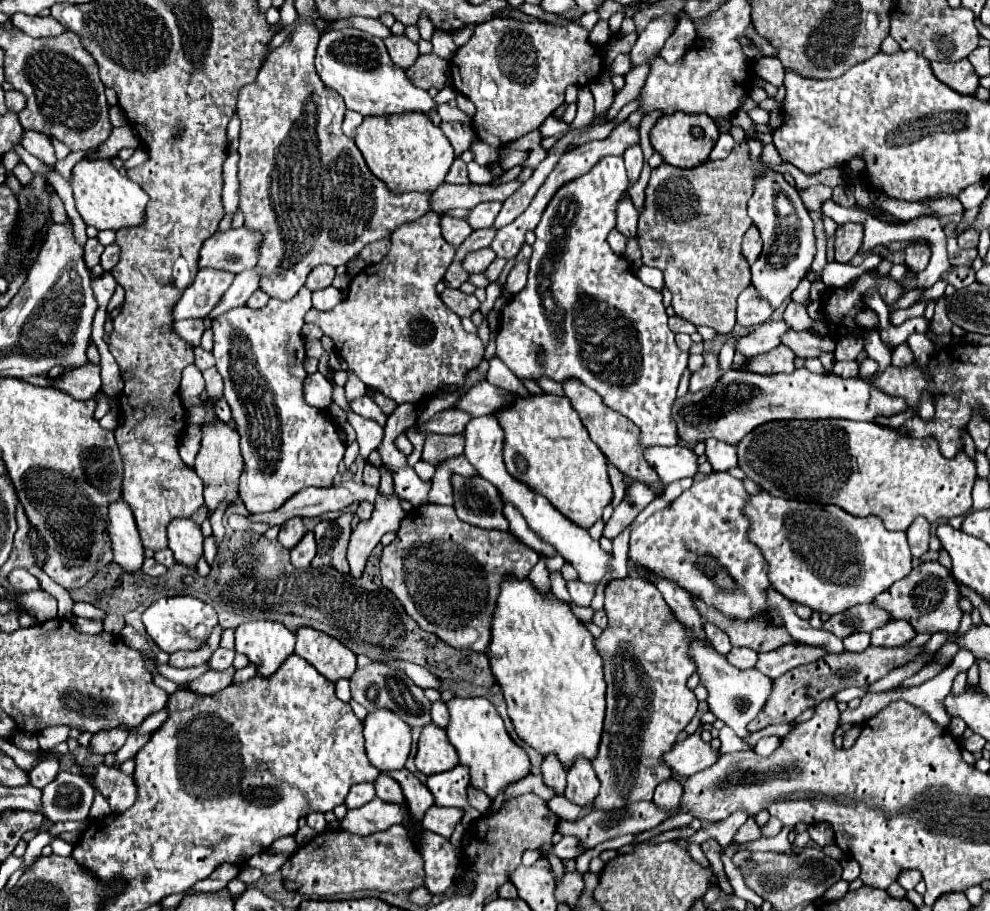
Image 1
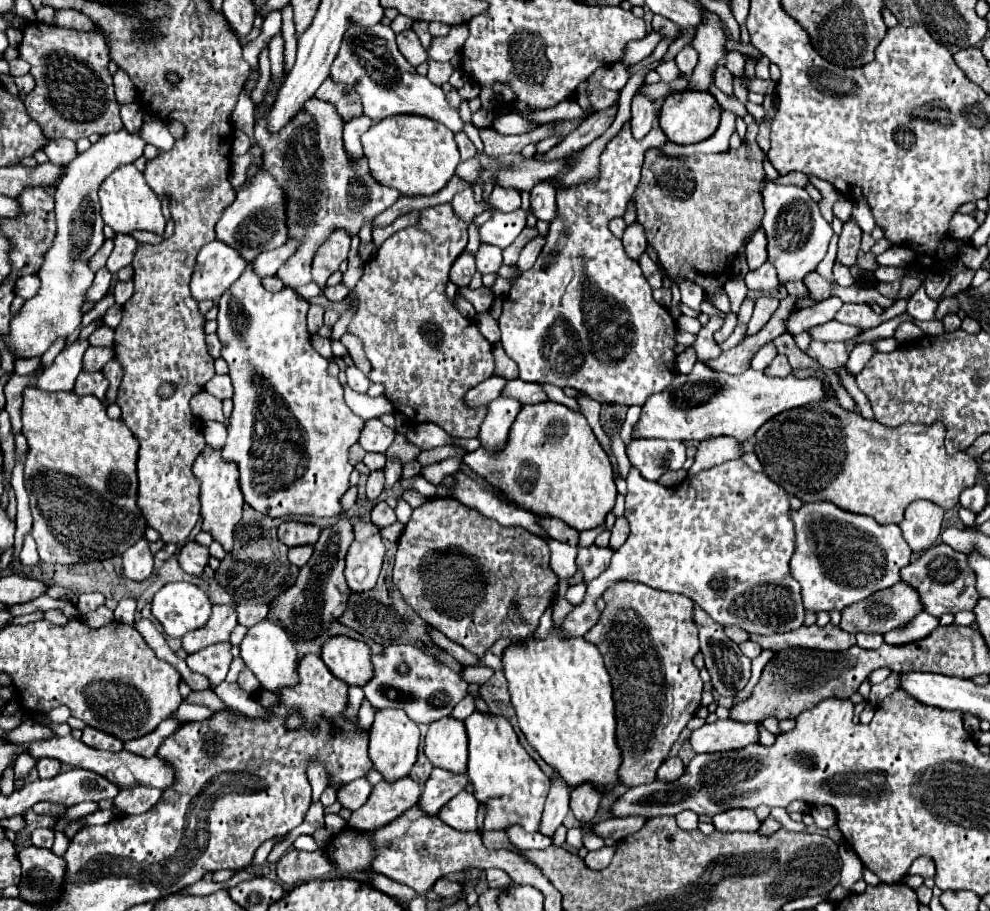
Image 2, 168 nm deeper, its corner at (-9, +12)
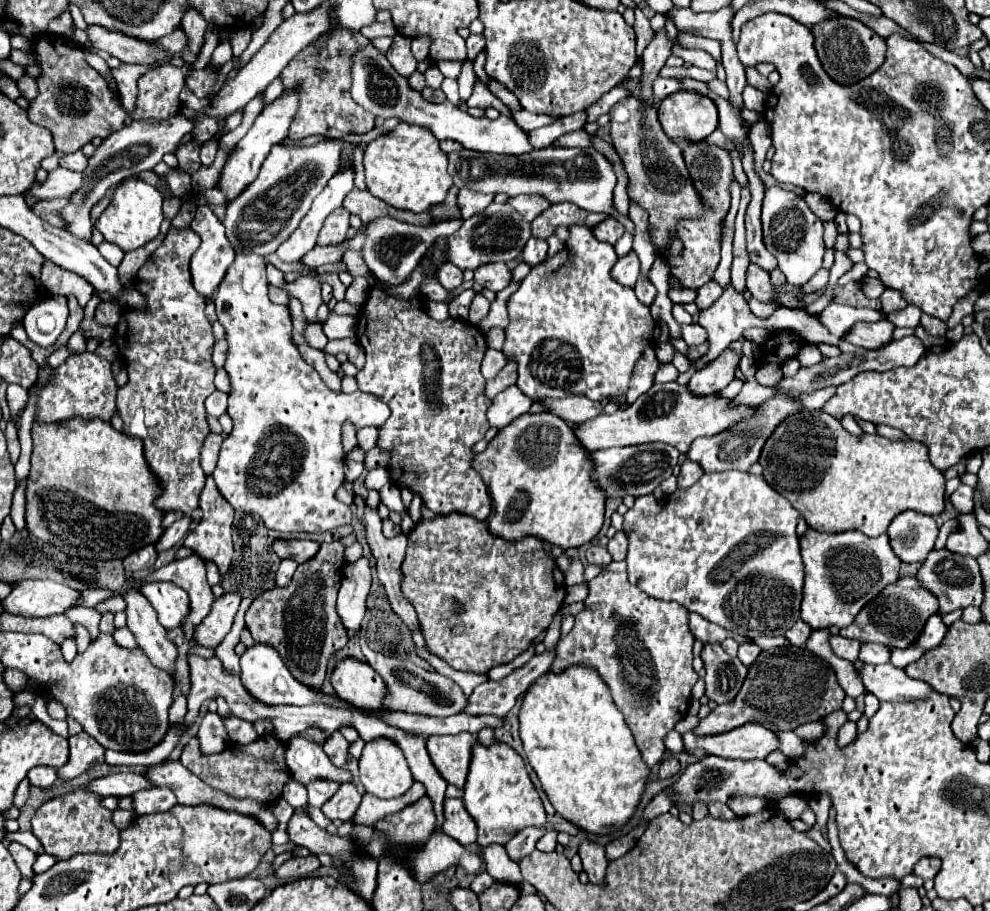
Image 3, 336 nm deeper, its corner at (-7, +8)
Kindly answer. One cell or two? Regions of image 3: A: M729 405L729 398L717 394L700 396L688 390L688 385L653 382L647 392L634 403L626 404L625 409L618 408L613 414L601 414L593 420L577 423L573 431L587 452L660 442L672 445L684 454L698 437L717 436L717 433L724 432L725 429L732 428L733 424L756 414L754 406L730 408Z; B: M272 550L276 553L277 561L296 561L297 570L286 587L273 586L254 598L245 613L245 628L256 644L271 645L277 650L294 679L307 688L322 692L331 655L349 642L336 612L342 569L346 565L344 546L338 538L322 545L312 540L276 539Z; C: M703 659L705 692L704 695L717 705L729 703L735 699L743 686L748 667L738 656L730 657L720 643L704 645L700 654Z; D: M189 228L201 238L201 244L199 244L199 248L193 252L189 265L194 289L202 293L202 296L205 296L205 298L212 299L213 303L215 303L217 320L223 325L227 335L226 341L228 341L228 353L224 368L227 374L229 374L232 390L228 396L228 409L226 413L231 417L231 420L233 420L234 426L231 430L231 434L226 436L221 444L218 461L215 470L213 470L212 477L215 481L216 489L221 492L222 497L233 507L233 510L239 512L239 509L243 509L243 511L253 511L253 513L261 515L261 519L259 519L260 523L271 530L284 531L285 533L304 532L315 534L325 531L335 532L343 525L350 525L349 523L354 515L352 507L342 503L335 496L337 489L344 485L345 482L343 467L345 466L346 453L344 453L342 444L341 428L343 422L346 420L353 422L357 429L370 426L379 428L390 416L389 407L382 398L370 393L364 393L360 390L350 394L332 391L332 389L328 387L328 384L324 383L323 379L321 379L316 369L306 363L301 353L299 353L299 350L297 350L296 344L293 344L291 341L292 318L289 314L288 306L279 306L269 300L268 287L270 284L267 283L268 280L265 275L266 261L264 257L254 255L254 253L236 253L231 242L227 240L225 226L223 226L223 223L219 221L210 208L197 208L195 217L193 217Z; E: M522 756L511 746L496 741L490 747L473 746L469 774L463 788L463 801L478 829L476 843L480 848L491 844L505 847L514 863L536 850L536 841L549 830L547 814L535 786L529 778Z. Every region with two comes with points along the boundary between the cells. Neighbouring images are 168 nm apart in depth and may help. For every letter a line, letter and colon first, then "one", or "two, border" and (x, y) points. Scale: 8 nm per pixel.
A: one
B: two, border (320, 545), (315, 554), (298, 564)
C: one
D: two, border (236, 253), (223, 279), (215, 289), (212, 298)
E: two, border (546, 826), (525, 827), (519, 830), (504, 846)

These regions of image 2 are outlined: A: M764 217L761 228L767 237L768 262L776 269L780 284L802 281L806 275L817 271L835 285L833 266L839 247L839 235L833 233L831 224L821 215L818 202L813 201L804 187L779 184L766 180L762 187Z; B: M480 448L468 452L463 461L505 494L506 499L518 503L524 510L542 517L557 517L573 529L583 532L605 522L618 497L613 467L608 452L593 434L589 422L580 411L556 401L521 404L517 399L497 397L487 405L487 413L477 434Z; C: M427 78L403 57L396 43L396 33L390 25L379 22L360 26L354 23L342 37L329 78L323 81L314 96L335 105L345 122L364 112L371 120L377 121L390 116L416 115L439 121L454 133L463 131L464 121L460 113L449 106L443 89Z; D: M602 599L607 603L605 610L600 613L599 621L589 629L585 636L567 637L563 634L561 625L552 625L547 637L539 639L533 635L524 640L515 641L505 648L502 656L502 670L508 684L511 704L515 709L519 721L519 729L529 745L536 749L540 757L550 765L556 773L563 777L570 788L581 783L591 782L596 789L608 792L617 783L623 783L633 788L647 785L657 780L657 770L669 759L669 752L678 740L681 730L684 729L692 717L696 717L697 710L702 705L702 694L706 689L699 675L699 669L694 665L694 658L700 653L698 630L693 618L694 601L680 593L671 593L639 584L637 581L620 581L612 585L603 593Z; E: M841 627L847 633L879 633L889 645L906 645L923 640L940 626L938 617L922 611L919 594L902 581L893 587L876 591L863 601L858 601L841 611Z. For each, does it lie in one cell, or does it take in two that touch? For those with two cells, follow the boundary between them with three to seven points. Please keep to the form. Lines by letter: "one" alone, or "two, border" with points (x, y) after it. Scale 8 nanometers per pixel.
A: two, border (834, 233), (828, 241), (825, 255), (815, 270)
B: two, border (522, 404), (510, 425), (508, 437), (503, 447), (496, 453), (488, 453), (480, 448)
C: two, border (329, 78), (347, 84), (358, 96), (364, 111)
D: two, border (583, 636), (598, 649), (611, 682), (615, 742), (621, 754), (617, 769), (618, 782)
E: two, border (921, 611), (904, 624), (892, 628), (882, 636)

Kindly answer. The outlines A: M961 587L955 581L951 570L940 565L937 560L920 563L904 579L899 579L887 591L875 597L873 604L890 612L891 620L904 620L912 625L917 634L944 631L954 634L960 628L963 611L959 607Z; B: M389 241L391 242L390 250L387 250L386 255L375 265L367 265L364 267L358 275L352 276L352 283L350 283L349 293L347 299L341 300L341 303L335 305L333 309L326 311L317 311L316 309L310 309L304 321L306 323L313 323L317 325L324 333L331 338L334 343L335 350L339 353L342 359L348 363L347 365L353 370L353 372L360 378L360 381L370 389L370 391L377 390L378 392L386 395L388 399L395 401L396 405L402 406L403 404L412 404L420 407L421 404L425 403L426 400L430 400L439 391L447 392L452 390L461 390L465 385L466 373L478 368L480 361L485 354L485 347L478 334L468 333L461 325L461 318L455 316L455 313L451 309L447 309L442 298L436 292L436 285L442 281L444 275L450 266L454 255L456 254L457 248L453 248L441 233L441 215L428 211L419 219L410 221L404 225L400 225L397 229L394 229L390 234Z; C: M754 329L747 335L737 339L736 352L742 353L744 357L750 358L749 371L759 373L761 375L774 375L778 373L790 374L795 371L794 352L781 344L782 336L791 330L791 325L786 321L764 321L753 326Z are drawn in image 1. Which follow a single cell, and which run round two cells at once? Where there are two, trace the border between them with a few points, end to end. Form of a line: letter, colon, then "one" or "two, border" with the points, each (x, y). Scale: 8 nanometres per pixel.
A: one
B: one
C: two, border (781, 344), (767, 352), (755, 354), (750, 358)

